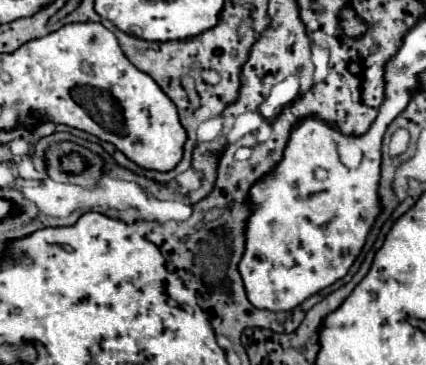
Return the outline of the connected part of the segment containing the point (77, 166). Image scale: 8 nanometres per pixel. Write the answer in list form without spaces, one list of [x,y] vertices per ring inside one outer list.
[[[68,155],[62,159],[62,167],[64,167],[64,171],[82,171],[84,161],[78,155]]]

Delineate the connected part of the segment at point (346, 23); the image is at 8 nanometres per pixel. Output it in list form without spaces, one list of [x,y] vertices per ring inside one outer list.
[[[346,7],[342,11],[342,29],[348,37],[358,37],[368,29],[368,25],[352,11],[352,7]]]

